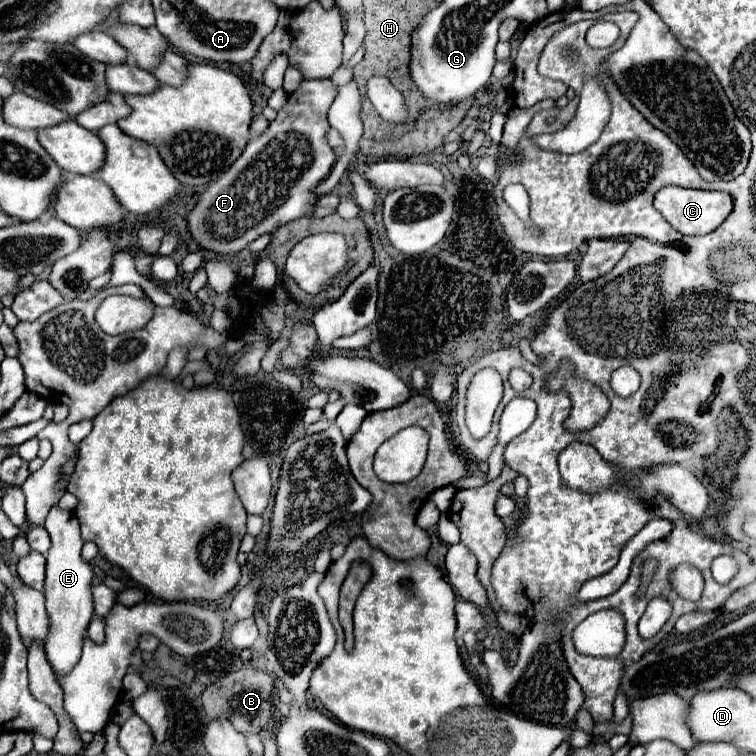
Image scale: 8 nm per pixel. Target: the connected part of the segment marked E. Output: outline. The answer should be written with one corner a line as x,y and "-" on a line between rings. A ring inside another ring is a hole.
55,503
47,515
45,529
49,531
51,537
51,549
47,555
45,597
47,597
47,611
53,623
53,631
49,631
49,643
45,643
45,655
55,673
65,675
75,667
77,659
81,657
83,635
93,617
93,595
91,595
93,569
81,557
85,541
81,539
79,521
73,511
65,511

